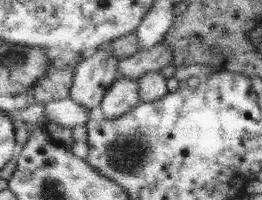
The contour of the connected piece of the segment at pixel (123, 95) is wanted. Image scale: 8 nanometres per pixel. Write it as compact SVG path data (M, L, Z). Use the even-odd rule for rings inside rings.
M116 78L101 100L101 110L105 119L128 114L139 104L139 82L135 78Z

